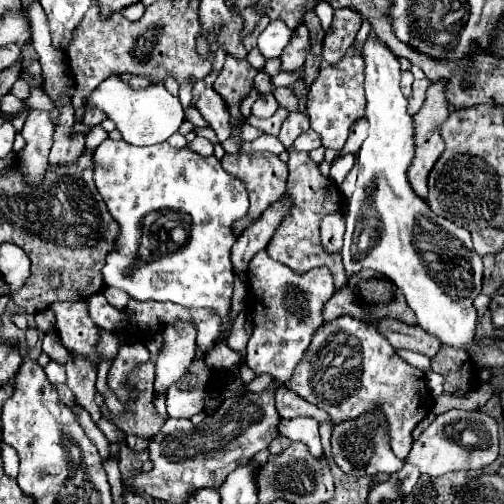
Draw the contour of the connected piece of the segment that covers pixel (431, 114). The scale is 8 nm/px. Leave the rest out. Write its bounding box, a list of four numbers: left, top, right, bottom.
[408,80,450,200]

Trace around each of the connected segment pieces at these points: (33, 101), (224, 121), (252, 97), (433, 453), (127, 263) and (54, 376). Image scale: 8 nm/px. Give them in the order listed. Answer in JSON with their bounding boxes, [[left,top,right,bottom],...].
[[26,86,60,126],[198,88,232,142],[240,88,260,118],[406,410,498,476],[94,140,248,336],[44,360,66,384]]

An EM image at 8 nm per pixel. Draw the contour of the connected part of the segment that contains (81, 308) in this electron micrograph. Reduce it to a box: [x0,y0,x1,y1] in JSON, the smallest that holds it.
[50,300,98,362]

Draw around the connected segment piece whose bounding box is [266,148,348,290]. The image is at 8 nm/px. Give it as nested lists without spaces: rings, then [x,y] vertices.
[[[292,148],[288,152],[290,152],[290,160],[288,160],[290,174],[288,174],[288,190],[286,192],[292,194],[294,206],[292,206],[290,214],[284,218],[282,226],[276,230],[276,234],[270,240],[266,250],[274,260],[290,266],[292,270],[310,270],[316,266],[330,268],[332,276],[334,276],[334,286],[336,286],[336,290],[340,290],[348,284],[342,256],[340,256],[340,252],[330,254],[324,250],[324,246],[320,242],[320,222],[324,216],[344,210],[344,196],[330,178],[324,178],[320,174],[318,164],[314,160],[310,160],[310,156],[306,152],[294,152]]]

